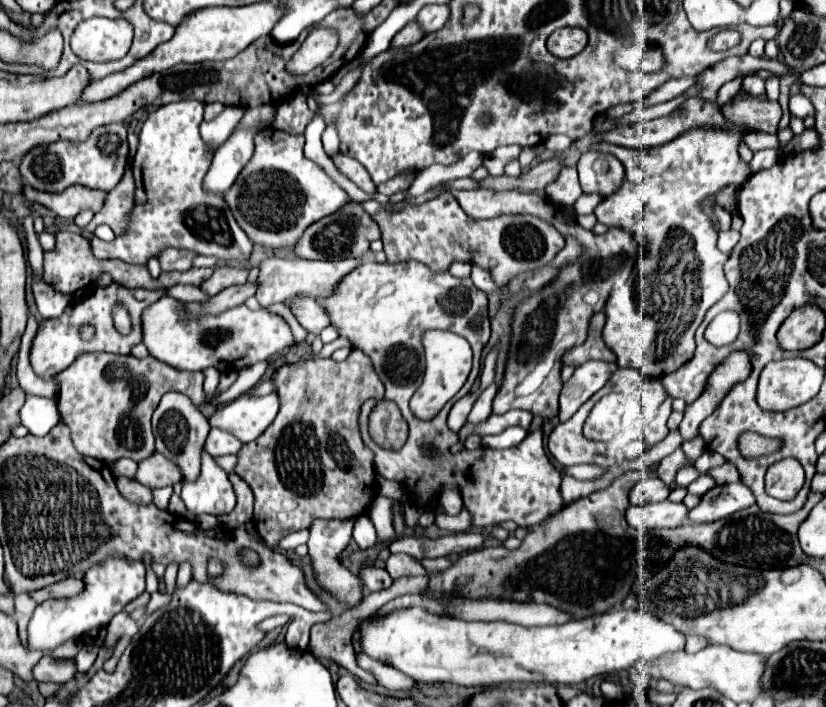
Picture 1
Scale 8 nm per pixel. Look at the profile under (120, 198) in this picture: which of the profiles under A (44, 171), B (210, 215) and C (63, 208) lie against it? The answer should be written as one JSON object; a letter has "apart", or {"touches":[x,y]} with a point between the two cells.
{"A":{"touches":[119,180]},"B":{"touches":[134,200]},"C":{"touches":[104,204]}}

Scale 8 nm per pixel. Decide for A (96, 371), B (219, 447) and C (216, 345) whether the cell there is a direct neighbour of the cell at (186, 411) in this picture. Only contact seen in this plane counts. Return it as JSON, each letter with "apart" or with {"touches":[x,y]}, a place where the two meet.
{"A":{"touches":[158,405]},"B":{"touches":[205,438]},"C":"apart"}

